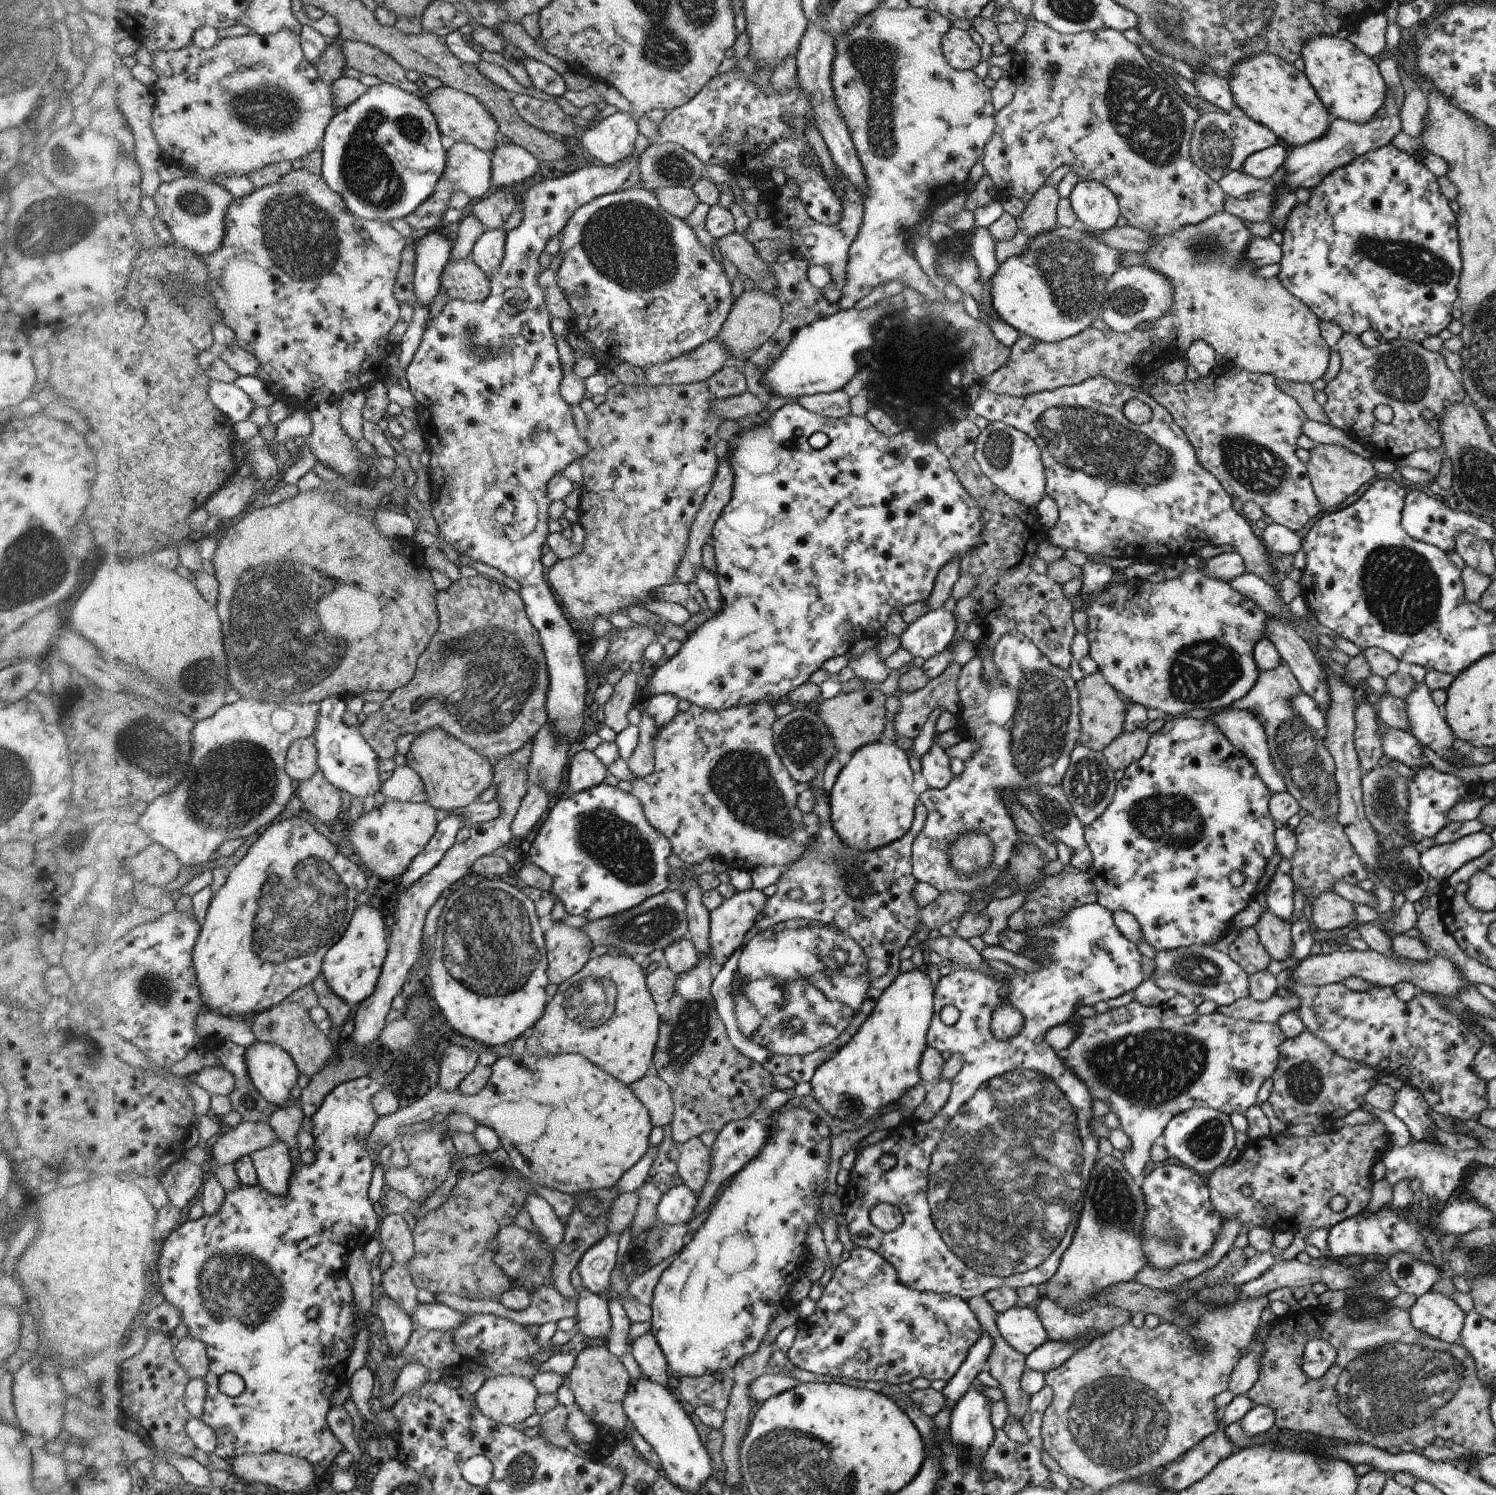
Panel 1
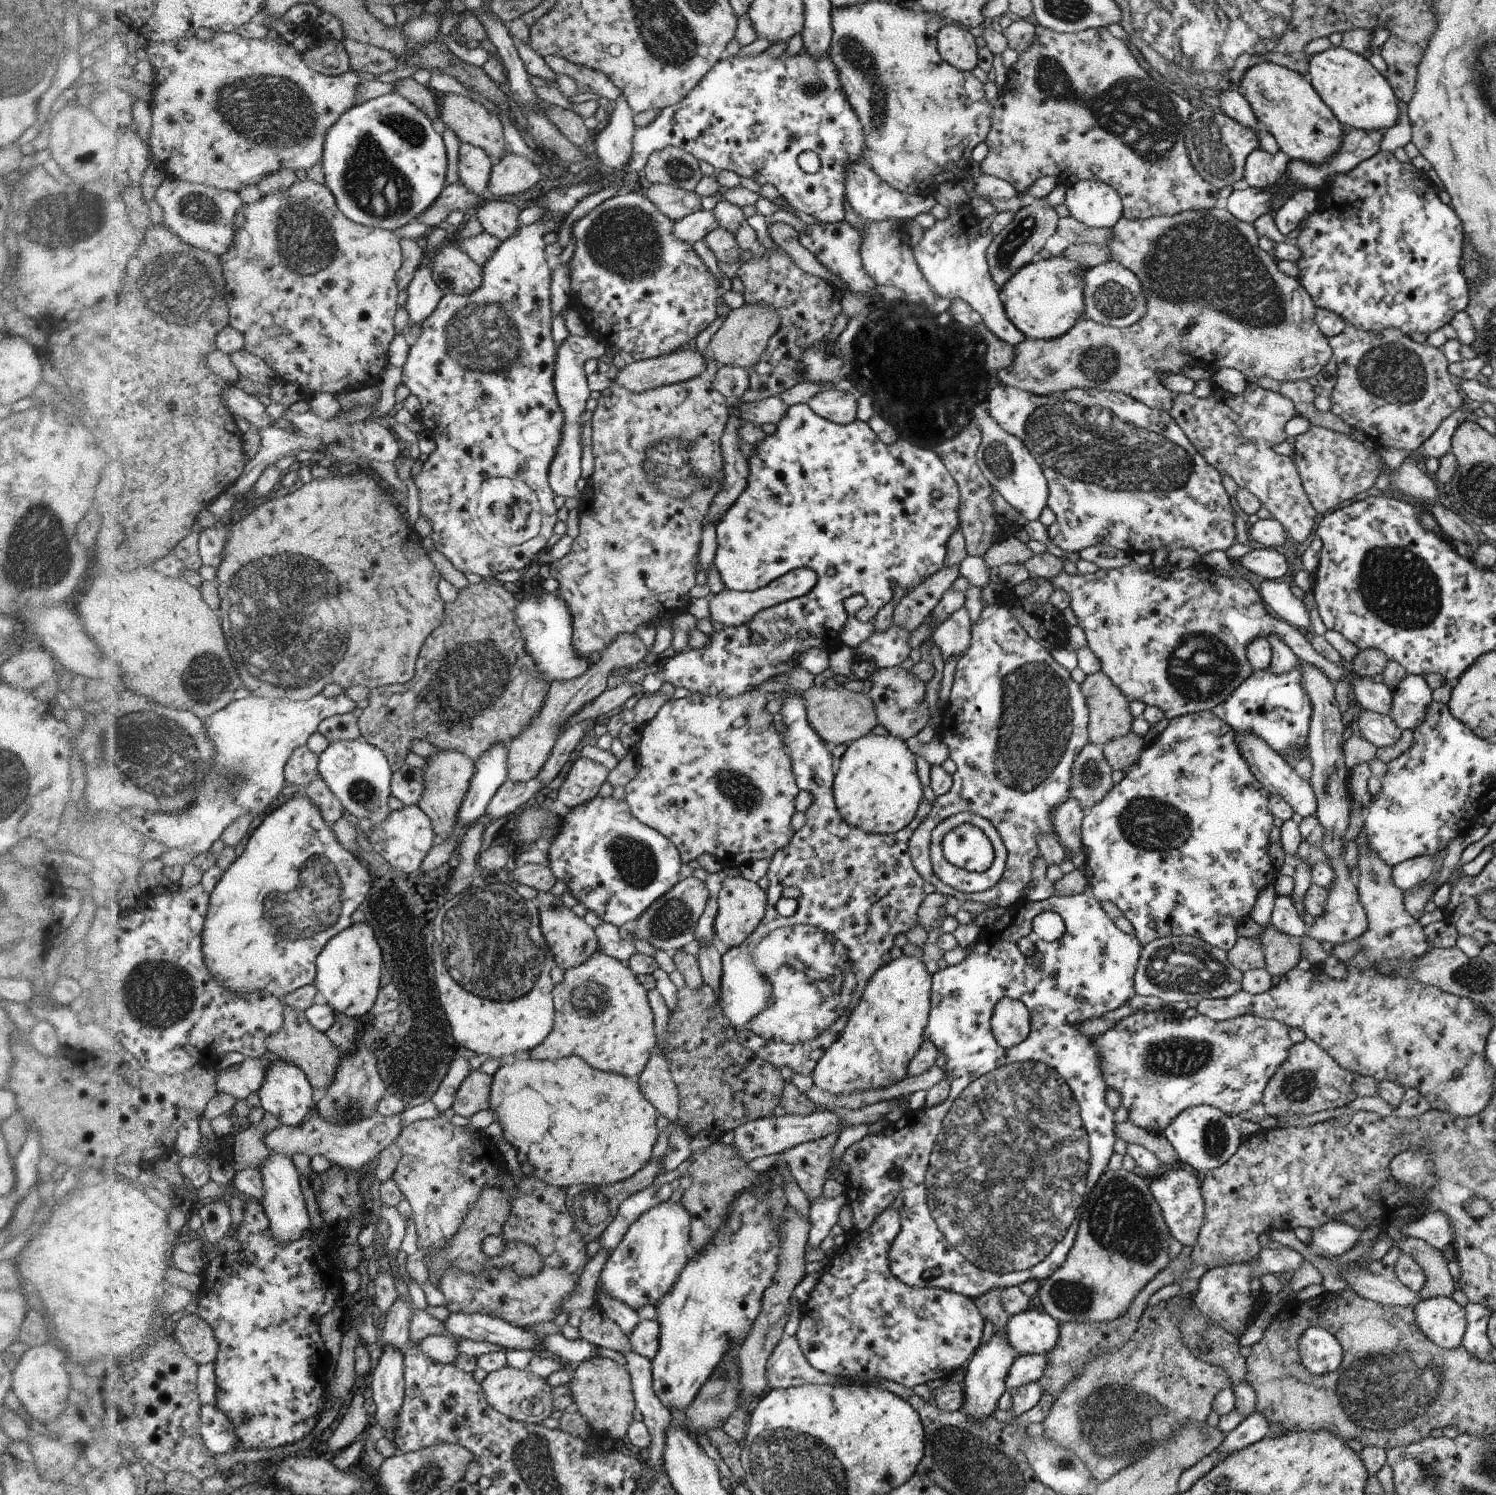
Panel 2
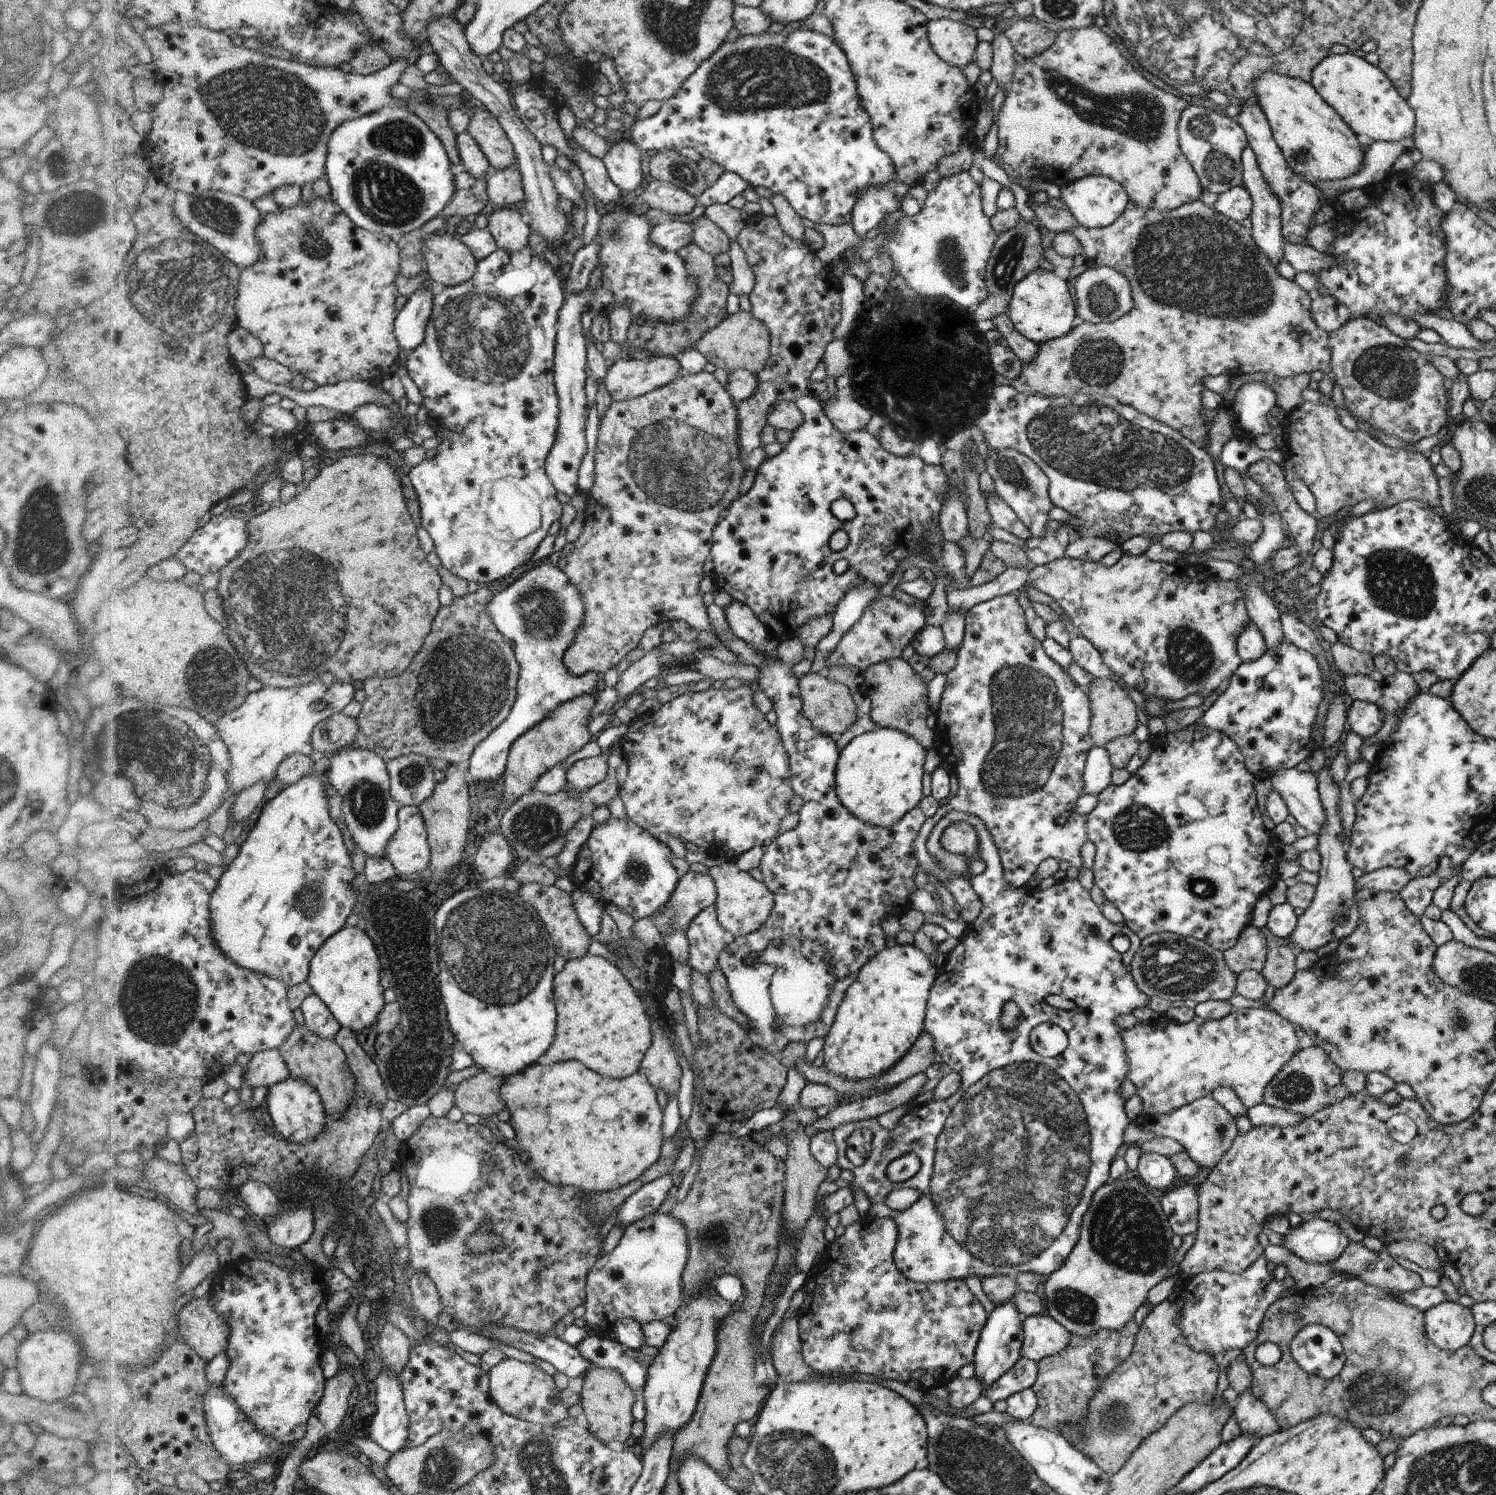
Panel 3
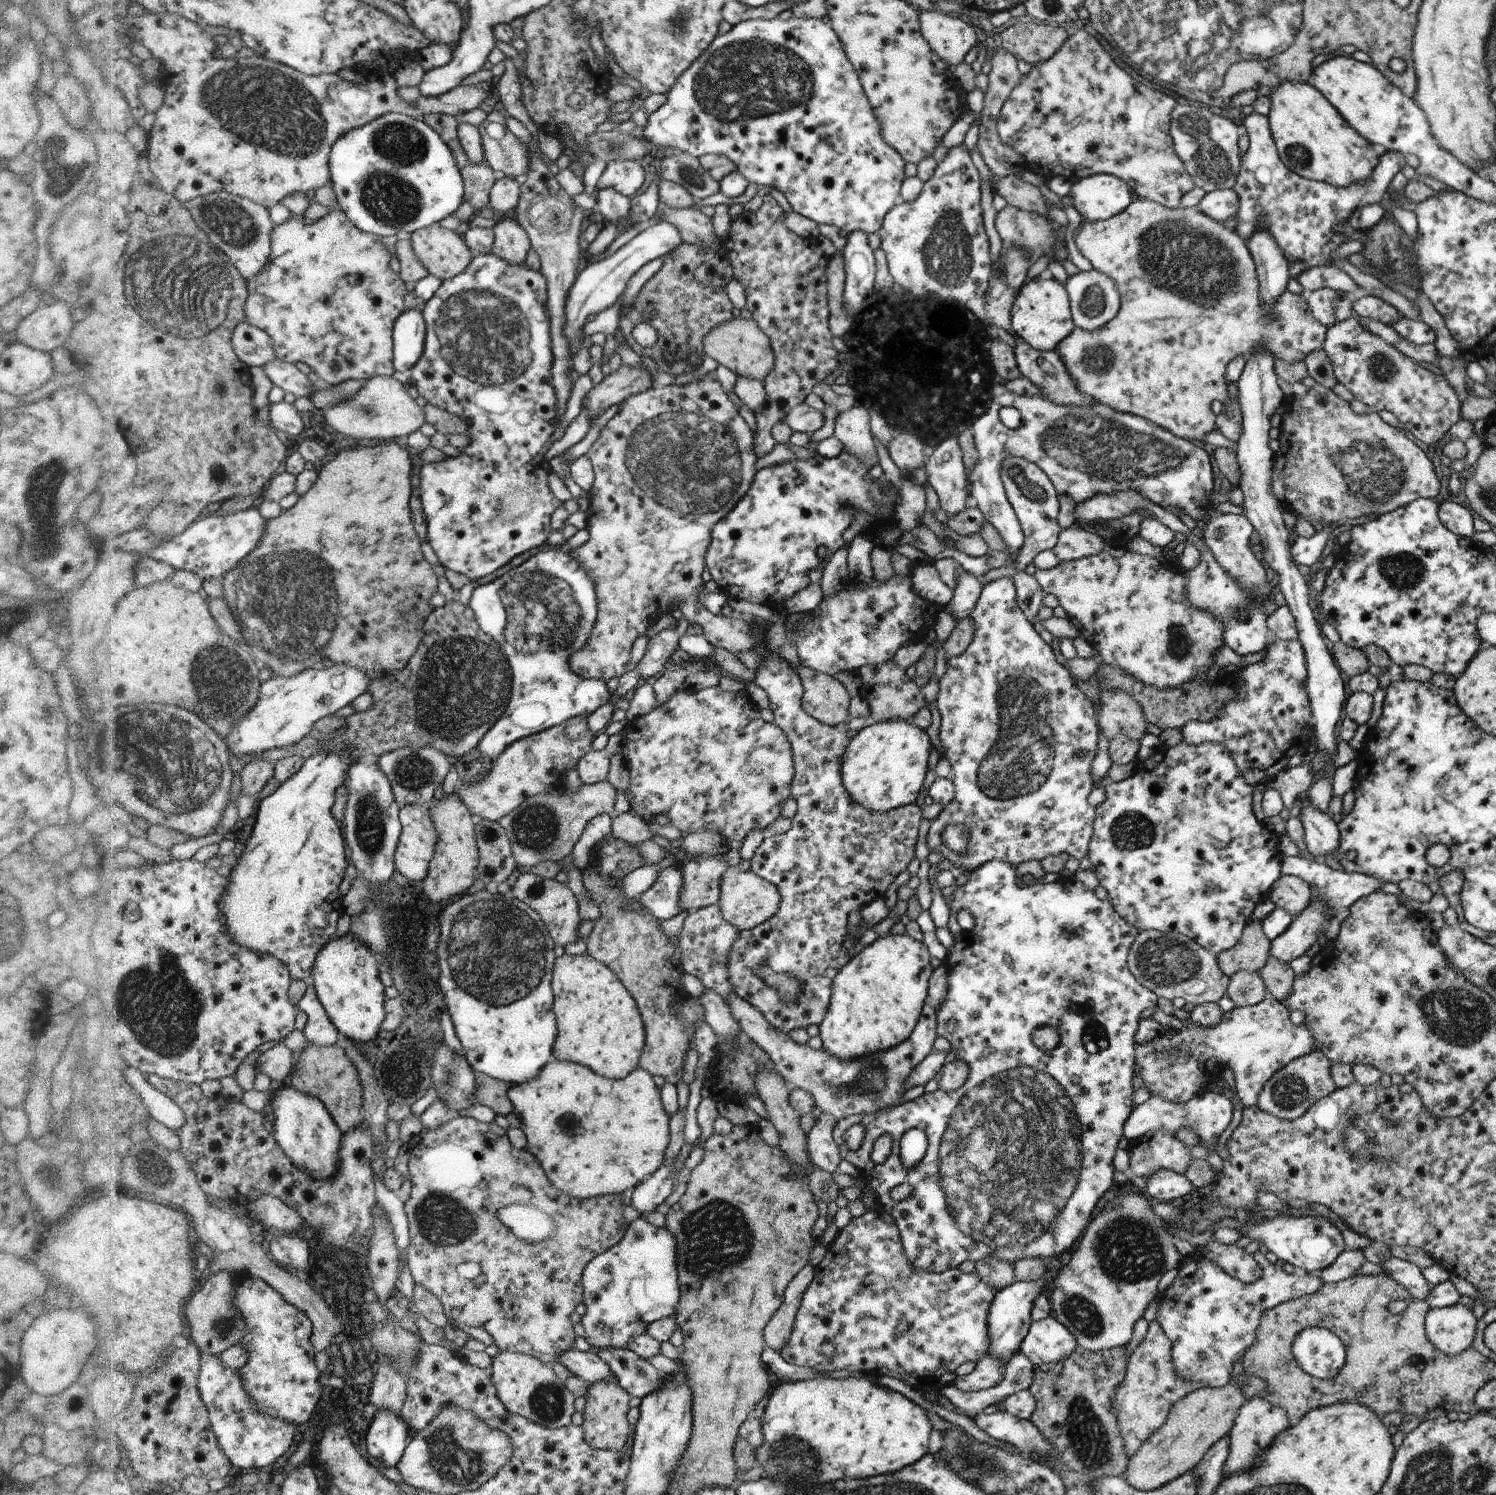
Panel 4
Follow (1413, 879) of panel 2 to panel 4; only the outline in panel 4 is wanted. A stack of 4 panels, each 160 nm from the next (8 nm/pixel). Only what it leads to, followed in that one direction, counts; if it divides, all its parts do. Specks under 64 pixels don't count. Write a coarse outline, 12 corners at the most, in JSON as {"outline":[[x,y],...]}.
{"outline":[[1300,856],[1286,857],[1282,876],[1318,886],[1333,917],[1380,890],[1385,880],[1344,873]]}

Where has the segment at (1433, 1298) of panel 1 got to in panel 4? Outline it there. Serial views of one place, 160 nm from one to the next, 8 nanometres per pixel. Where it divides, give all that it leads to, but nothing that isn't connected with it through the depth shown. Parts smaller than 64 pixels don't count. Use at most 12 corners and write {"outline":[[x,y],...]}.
{"outline":[[1466,1300],[1431,1308],[1428,1340],[1444,1354],[1473,1346],[1477,1319]]}

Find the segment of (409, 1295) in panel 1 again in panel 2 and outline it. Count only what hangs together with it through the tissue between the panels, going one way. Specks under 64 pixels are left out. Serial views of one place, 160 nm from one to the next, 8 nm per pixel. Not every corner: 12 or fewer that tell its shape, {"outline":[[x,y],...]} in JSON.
{"outline":[[399,1296],[384,1322],[383,1344],[404,1350],[414,1310]]}

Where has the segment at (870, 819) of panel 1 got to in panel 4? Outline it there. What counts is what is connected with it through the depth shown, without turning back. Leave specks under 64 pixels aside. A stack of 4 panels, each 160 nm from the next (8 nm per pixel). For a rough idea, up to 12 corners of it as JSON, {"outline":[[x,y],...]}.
{"outline":[[904,720],[864,727],[842,763],[874,812],[915,803],[928,734]]}

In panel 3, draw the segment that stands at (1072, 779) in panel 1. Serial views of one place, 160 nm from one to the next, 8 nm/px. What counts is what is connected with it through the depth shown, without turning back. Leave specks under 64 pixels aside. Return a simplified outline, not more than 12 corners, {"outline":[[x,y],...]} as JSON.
{"outline":[[1105,747],[1093,748],[1085,763],[1084,794],[1098,796],[1111,784]]}

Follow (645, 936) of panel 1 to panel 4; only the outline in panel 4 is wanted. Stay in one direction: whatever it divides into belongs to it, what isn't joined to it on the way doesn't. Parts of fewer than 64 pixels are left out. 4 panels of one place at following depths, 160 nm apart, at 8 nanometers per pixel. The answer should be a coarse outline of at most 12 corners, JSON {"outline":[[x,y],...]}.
{"outline":[[724,856],[690,858],[681,910],[716,905],[729,867]]}

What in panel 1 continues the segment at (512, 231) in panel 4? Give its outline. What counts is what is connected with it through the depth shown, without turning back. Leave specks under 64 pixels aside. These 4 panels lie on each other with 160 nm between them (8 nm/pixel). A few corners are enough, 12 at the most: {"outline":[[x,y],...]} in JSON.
{"outline":[[502,187],[469,210],[485,230],[504,228],[516,200]]}

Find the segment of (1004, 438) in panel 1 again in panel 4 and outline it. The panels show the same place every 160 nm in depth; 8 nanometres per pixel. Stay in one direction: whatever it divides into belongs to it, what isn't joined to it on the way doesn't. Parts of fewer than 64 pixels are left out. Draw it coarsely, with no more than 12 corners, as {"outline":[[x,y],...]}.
{"outline":[[1007,456],[1006,496],[1025,542],[1014,566],[1026,570],[1060,537],[1058,495],[1036,464]]}

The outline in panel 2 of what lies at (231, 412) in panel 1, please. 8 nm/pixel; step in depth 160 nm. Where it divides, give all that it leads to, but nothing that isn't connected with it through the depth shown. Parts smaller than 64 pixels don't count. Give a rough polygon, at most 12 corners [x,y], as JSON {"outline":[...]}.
{"outline":[[237,384],[223,401],[257,427],[275,421],[264,402]]}

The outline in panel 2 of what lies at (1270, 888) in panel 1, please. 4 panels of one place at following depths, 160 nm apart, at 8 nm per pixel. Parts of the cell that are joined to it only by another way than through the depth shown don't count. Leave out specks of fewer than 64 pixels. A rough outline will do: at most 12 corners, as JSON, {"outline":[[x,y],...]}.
{"outline":[[1276,895],[1272,926],[1302,937],[1308,934],[1291,895]]}

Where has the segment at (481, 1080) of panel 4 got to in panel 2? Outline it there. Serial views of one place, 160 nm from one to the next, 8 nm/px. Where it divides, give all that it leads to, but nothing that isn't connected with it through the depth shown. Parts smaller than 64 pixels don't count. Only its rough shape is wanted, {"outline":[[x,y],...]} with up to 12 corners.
{"outline":[[472,1070],[451,1106],[468,1118],[488,1109],[493,1075]]}

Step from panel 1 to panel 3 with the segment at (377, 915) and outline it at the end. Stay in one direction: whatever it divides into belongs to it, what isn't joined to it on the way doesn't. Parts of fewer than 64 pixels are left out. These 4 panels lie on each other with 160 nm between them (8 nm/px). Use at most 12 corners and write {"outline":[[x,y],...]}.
{"outline":[[347,926],[315,956],[309,984],[344,1027],[384,1010],[372,940]]}

